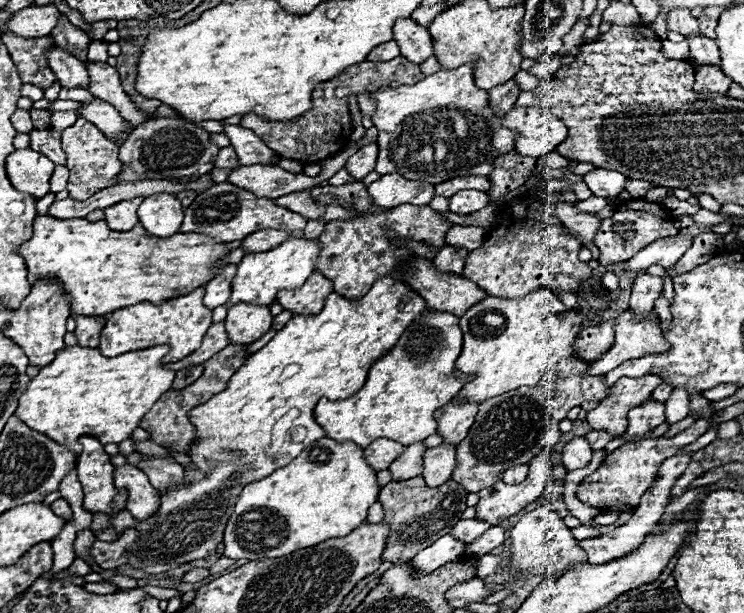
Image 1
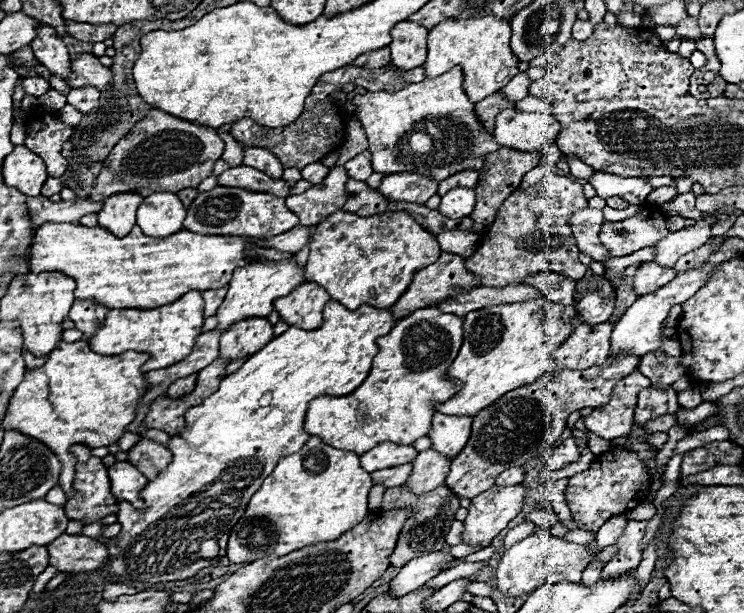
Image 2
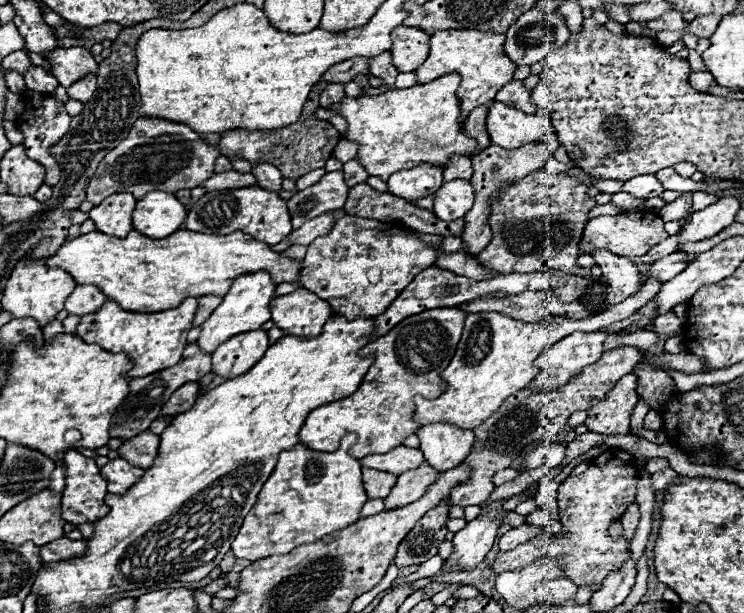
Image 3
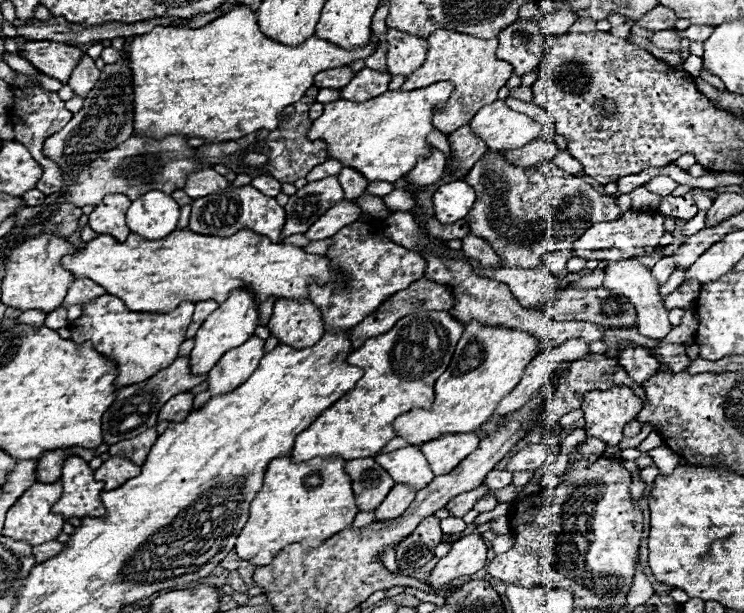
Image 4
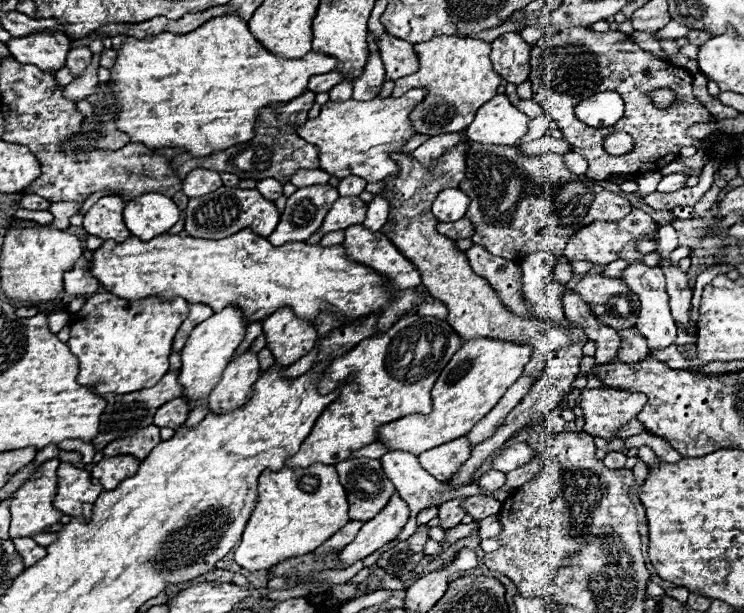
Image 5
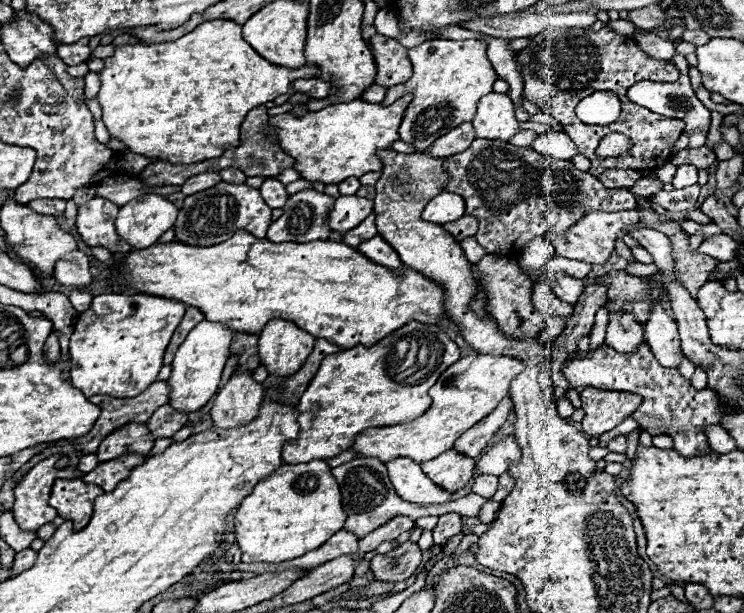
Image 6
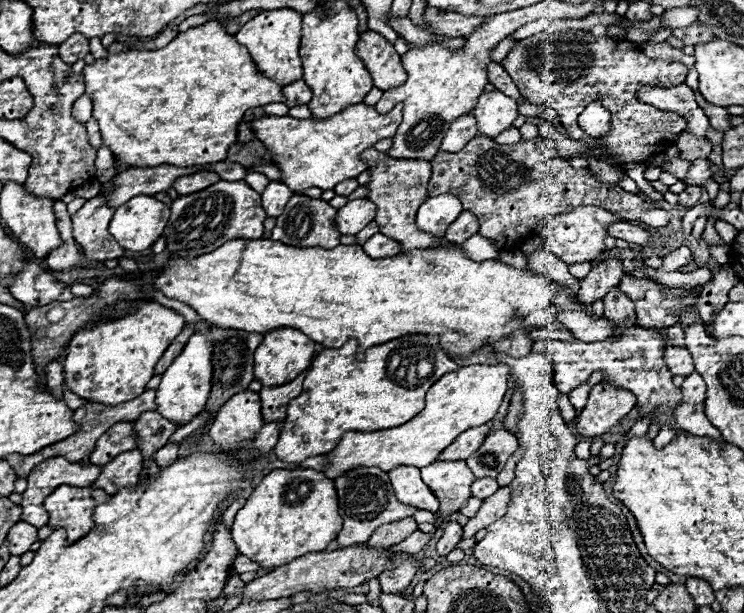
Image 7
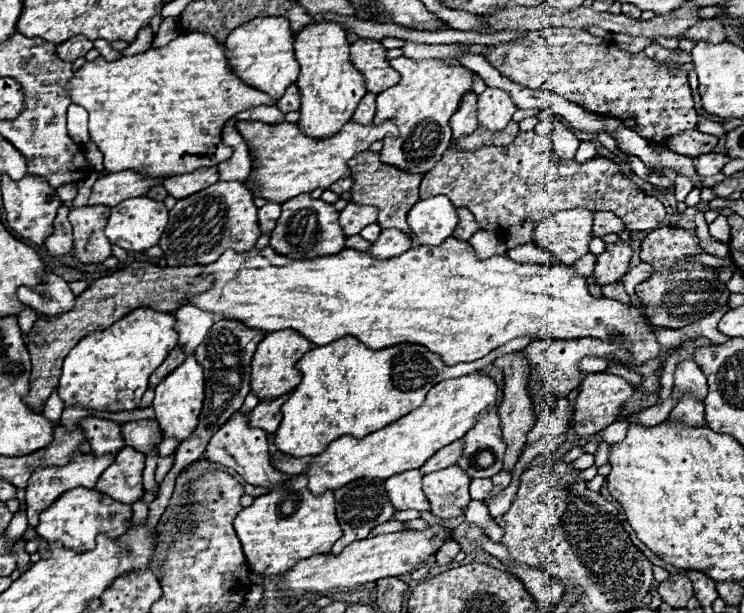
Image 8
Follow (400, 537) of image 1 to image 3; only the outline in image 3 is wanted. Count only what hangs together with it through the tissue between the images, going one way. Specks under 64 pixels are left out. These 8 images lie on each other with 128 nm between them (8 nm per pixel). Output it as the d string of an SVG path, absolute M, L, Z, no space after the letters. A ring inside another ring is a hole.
M442 500L434 510L418 520L418 524L408 532L408 536L400 542L394 564L398 568L414 566L430 560L436 556L438 546L444 542L446 536L446 522L448 522L448 508L450 500Z

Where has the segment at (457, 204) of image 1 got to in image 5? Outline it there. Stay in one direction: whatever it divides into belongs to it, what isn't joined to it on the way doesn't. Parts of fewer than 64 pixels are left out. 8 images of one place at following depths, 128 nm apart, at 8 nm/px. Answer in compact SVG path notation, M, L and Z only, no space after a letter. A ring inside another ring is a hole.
M446 188L436 196L432 204L432 214L438 222L456 222L464 218L468 204L470 198L460 188Z

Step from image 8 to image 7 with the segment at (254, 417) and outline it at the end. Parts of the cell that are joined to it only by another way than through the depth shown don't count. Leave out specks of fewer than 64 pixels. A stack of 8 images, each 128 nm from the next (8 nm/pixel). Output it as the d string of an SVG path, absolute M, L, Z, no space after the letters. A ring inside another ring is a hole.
M302 372L296 380L282 384L282 386L272 386L272 388L262 388L260 390L260 402L262 402L262 420L268 424L268 420L278 420L280 414L276 414L276 408L286 406L292 398L296 398L302 392L302 380L306 372Z

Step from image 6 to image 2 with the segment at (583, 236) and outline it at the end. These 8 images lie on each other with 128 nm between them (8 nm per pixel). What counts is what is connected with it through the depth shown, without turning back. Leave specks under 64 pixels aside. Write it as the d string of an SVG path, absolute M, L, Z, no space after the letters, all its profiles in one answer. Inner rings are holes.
M646 204L640 214L622 222L604 220L600 228L600 242L610 250L612 256L628 256L646 246L654 246L668 234L666 216L658 206Z

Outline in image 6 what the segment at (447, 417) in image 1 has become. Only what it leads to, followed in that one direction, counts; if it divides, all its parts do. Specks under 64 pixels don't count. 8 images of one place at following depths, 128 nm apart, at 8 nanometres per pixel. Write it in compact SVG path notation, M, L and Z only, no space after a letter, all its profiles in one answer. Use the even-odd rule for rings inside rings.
M446 450L444 454L436 456L434 460L424 462L422 472L434 484L440 484L440 488L444 488L446 492L458 492L472 480L474 460L468 456L462 456L454 450Z

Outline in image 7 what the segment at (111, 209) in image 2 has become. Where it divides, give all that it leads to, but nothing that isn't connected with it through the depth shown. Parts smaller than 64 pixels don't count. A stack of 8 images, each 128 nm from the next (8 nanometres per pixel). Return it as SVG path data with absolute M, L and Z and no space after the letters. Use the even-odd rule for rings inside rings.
M102 196L88 200L76 214L72 214L74 238L88 260L112 260L124 254L124 248L108 234L112 208L106 206Z

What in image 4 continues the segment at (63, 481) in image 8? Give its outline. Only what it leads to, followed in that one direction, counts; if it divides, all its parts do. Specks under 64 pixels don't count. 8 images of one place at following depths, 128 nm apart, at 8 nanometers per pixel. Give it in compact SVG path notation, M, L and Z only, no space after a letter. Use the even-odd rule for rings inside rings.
M60 480L56 484L40 484L40 482L32 484L32 488L28 488L28 492L24 492L24 496L20 496L20 500L8 510L2 534L12 538L12 540L24 540L32 546L48 542L48 540L56 540L56 536L62 532L64 516L52 514L50 508L60 496L62 496Z

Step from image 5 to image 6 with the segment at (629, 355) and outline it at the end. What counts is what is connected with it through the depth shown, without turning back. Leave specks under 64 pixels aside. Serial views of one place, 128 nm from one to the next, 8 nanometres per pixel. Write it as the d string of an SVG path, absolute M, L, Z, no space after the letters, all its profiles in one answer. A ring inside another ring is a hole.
M610 312L606 328L606 344L618 352L636 352L642 344L642 326L632 314Z

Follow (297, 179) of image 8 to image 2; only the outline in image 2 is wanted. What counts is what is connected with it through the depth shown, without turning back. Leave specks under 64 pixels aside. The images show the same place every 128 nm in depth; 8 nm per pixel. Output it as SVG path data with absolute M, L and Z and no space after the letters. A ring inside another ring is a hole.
M454 66L438 78L426 78L392 94L368 92L352 98L356 106L354 116L360 120L370 142L368 152L374 172L384 176L396 172L428 174L440 182L448 178L448 160L452 160L452 168L456 168L452 170L454 174L482 168L484 156L500 146L478 122L474 104L462 90L462 82L462 68Z

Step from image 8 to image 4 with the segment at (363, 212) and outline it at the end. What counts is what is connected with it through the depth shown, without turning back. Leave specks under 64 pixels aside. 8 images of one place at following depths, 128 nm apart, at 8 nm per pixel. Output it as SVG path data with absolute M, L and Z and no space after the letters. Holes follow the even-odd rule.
M342 200L340 204L334 204L324 216L320 216L320 220L306 232L306 236L310 240L332 238L340 228L356 222L356 218L360 218L360 214L362 214L362 210L356 202Z

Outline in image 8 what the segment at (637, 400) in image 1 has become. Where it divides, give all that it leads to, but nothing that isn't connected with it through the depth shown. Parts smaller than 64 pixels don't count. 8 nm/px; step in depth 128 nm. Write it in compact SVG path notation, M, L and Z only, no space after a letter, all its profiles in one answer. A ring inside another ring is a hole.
M586 374L580 384L580 400L574 406L574 430L578 436L592 436L616 422L620 408L634 394L634 388L622 378L614 374Z

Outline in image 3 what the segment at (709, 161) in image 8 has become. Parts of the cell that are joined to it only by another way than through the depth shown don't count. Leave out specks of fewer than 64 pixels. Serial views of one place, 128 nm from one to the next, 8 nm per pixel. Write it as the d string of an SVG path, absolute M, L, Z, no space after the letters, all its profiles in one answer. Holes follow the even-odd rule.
M644 174L644 176L636 176L632 180L626 180L622 190L630 192L638 198L654 198L654 196L660 196L666 188L660 184L656 174Z

